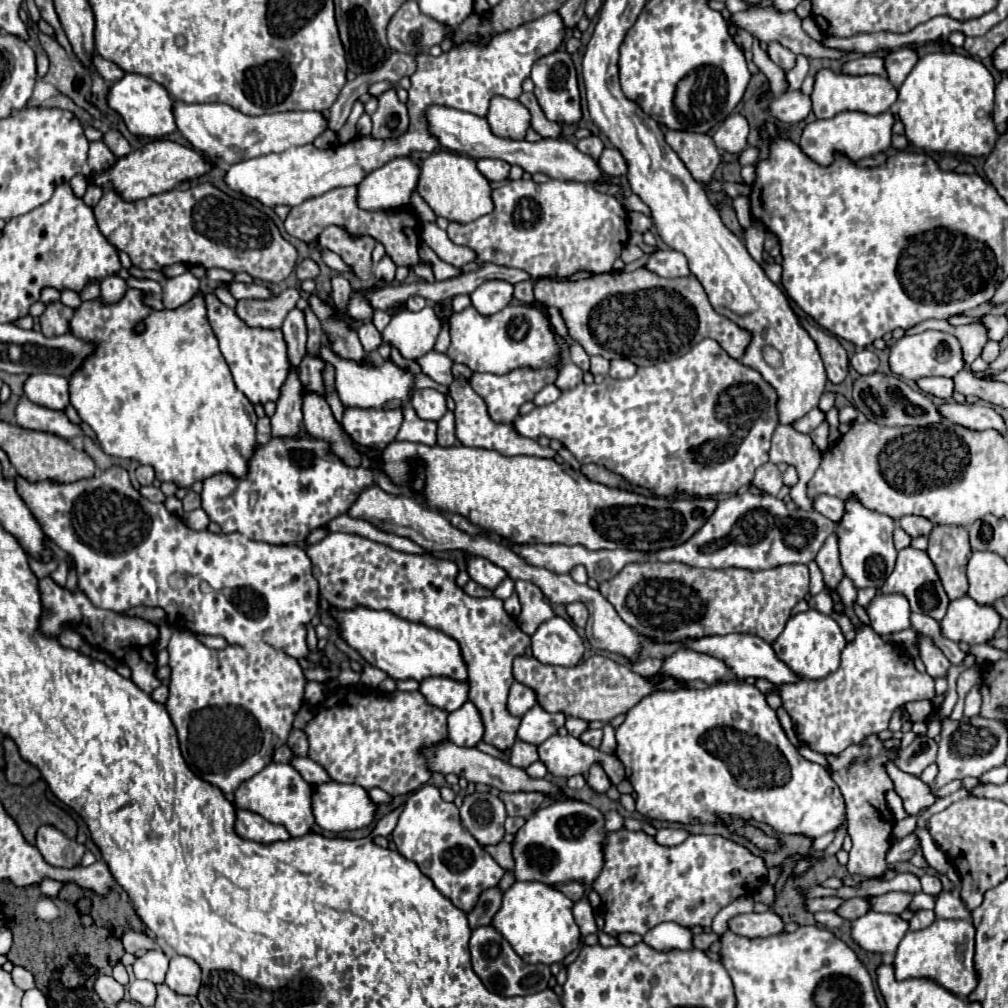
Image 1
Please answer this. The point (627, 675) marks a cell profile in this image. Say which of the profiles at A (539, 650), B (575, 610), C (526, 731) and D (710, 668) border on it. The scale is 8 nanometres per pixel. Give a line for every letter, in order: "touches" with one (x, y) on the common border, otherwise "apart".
A: touches (555, 665)
B: apart
C: touches (551, 710)
D: touches (673, 676)

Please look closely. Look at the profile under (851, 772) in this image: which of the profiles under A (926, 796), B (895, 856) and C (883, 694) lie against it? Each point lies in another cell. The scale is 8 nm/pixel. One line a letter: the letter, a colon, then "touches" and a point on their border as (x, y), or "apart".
A: touches (889, 775)
B: touches (887, 853)
C: touches (850, 743)

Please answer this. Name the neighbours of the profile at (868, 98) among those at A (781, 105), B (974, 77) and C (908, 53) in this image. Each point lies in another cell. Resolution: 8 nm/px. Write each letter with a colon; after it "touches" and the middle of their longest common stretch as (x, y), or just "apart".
A: touches (810, 103)
B: touches (896, 99)
C: touches (891, 82)

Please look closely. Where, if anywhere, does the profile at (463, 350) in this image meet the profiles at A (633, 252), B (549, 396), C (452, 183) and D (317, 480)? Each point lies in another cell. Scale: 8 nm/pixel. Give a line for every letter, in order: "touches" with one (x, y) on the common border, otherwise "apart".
A: apart
B: apart
C: apart
D: apart

